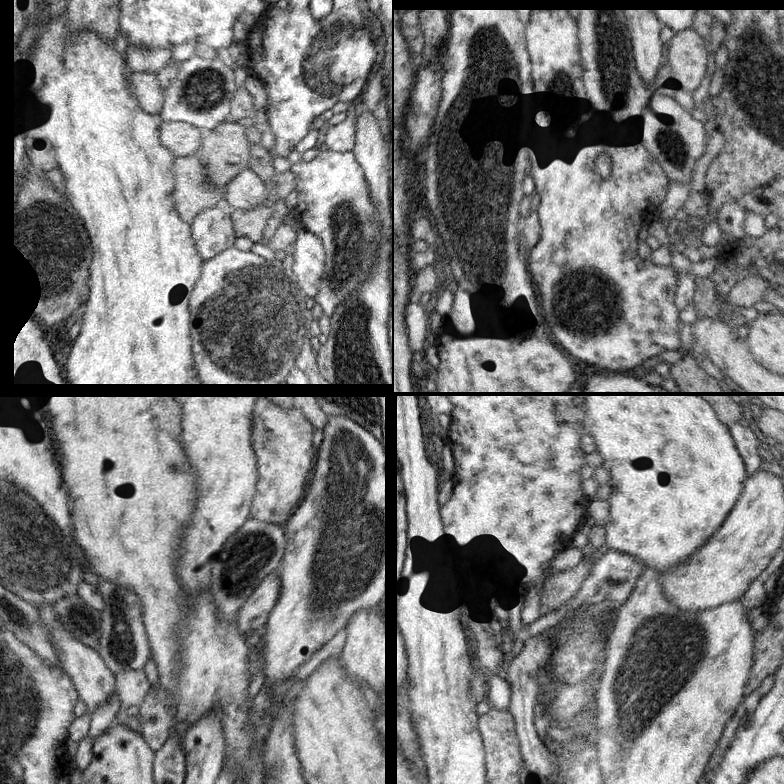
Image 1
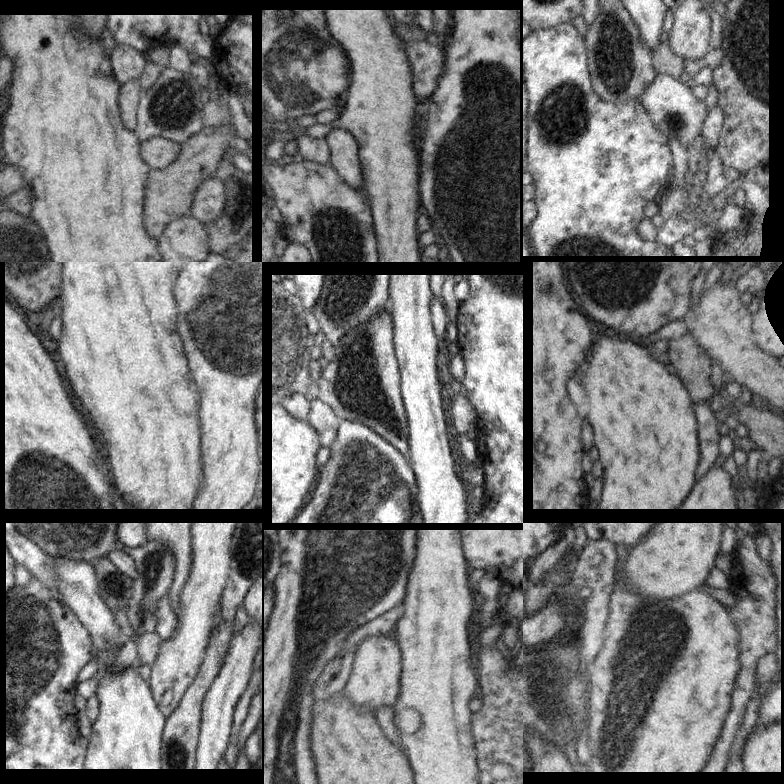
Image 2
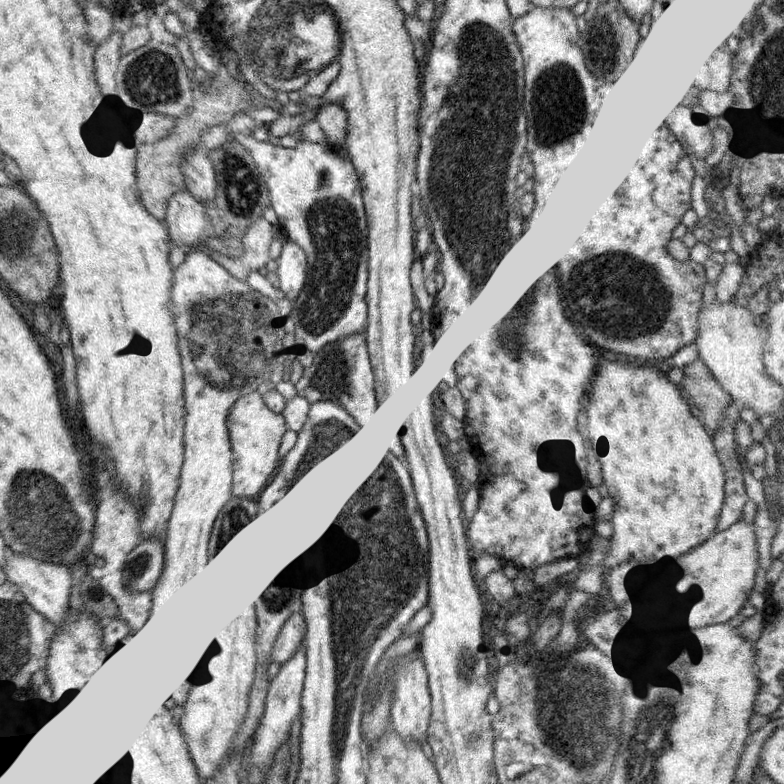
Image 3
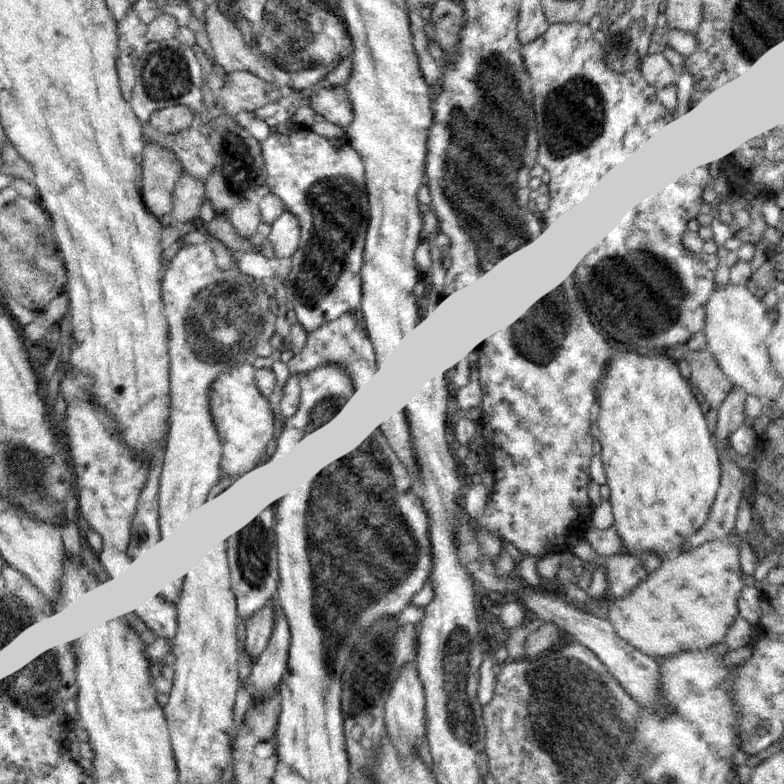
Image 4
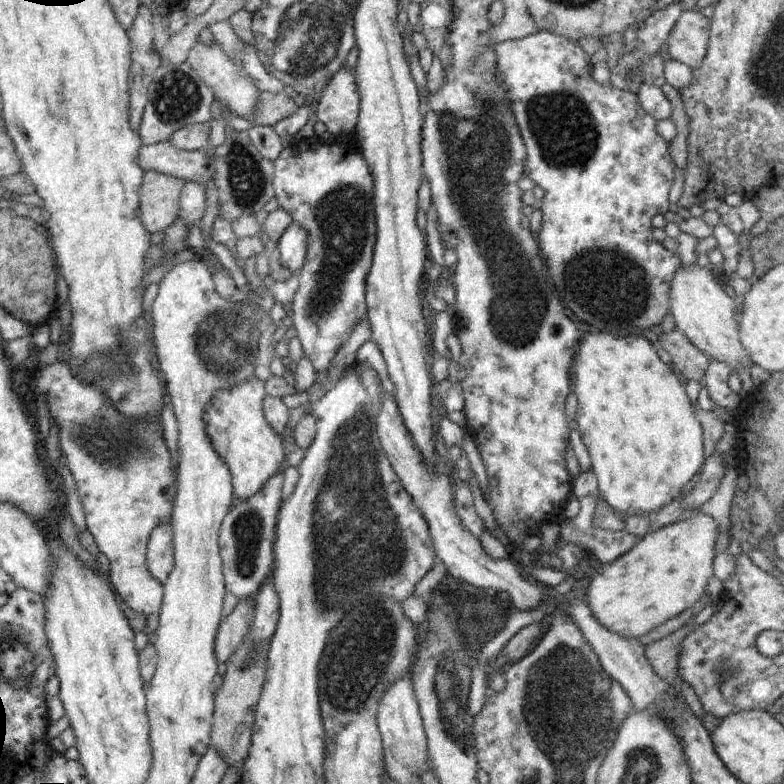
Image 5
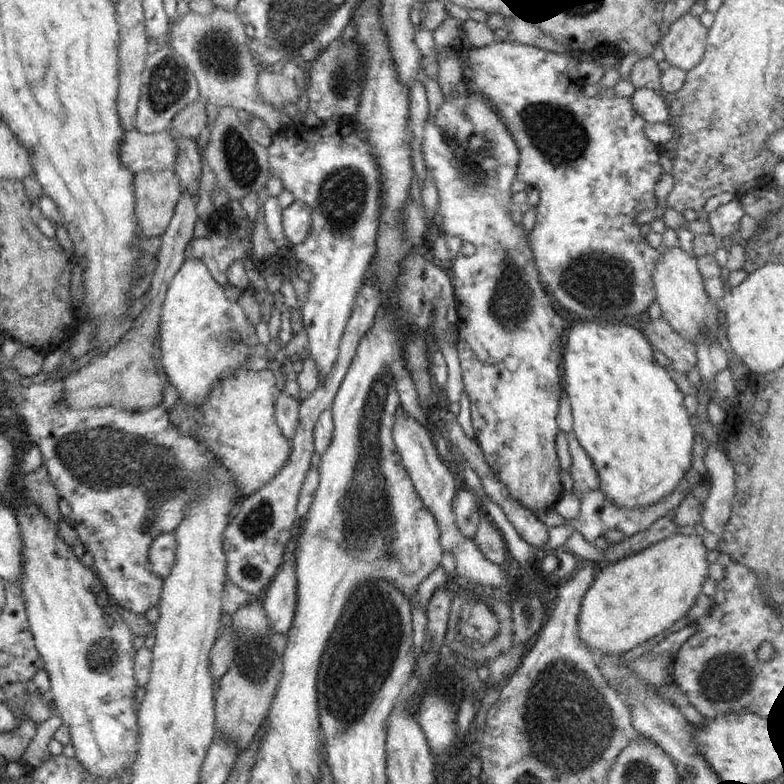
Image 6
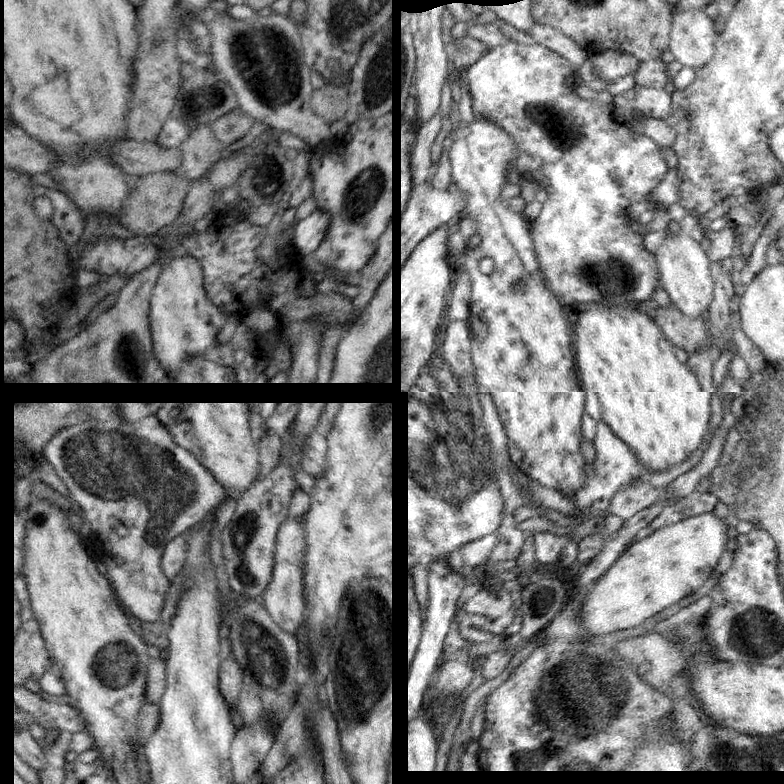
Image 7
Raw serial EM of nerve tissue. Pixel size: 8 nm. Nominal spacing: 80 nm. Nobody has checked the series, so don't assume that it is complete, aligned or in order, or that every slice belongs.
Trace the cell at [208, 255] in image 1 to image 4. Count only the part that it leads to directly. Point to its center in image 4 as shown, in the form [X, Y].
[189, 196]

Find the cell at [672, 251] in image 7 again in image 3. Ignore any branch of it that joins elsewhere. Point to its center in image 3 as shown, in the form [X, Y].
[727, 338]

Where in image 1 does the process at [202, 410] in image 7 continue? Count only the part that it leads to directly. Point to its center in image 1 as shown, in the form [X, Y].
[285, 439]

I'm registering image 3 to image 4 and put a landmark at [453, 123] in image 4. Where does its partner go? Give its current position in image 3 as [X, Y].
[445, 103]

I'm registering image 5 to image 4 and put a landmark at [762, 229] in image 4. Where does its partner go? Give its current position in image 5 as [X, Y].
[730, 227]

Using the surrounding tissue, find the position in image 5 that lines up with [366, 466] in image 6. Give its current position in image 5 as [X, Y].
[352, 471]

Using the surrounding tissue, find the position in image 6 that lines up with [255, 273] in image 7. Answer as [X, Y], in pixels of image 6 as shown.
[260, 263]

